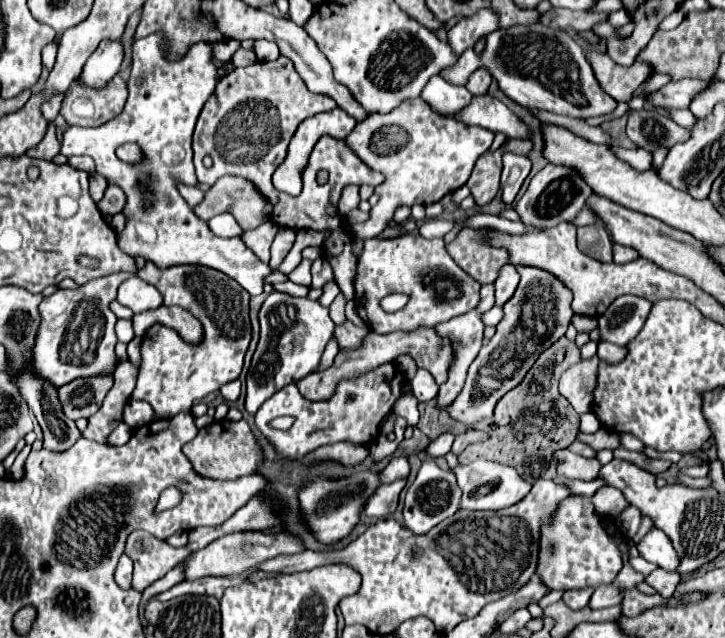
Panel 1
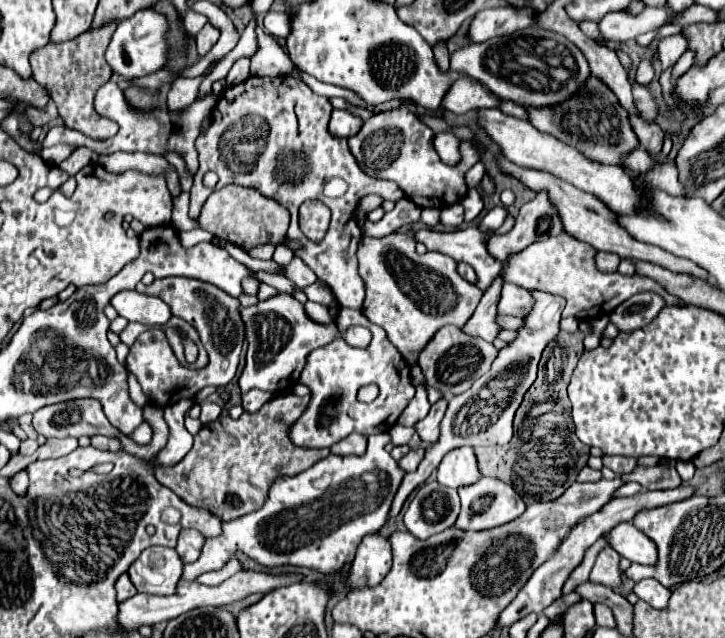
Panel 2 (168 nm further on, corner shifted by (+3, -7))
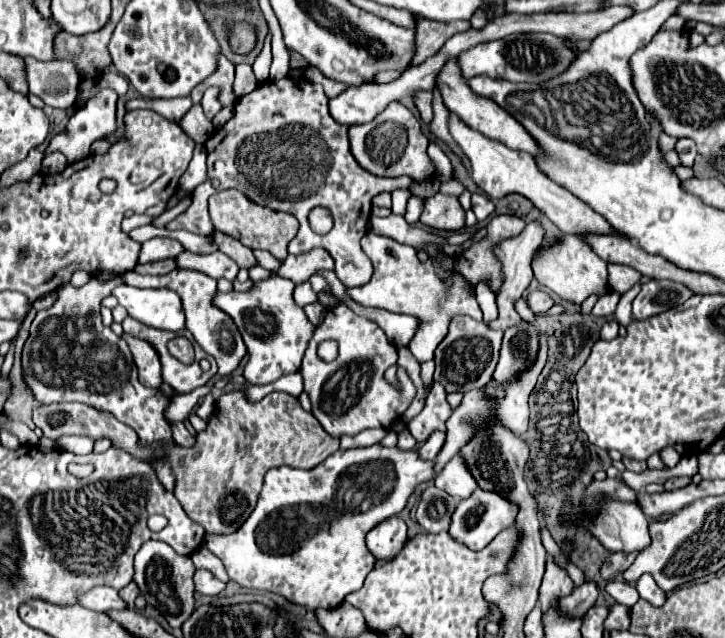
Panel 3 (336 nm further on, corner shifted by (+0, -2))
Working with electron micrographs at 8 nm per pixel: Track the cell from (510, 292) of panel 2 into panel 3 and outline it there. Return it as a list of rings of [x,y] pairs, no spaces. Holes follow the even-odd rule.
[[[533,290],[533,292],[529,292],[529,296],[527,296],[527,306],[529,306],[533,312],[545,312],[545,310],[549,310],[549,308],[553,306],[553,300],[551,300],[551,296],[549,296],[547,292],[543,292],[543,290]]]

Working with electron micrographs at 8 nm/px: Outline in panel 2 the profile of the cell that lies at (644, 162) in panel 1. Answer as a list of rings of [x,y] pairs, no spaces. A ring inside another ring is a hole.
[[[672,163],[656,165],[650,173],[642,173],[642,179],[652,187],[658,187],[674,197],[686,197],[686,189],[678,181],[678,169]]]

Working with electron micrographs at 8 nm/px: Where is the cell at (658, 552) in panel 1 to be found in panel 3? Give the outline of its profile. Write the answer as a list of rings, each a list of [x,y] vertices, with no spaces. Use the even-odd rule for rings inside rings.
[[[611,500],[607,506],[601,510],[601,514],[593,522],[581,522],[599,542],[609,550],[609,552],[643,552],[651,544],[649,536],[649,522],[645,514],[641,514],[641,508],[633,502],[619,502]]]

